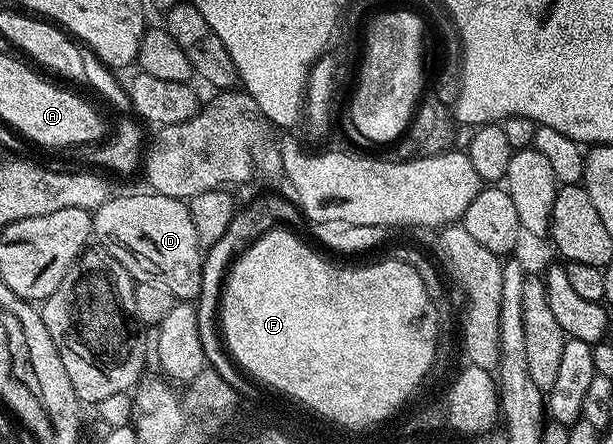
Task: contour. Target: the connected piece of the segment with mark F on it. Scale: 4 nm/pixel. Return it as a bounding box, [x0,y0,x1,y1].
[219,227,439,426]

